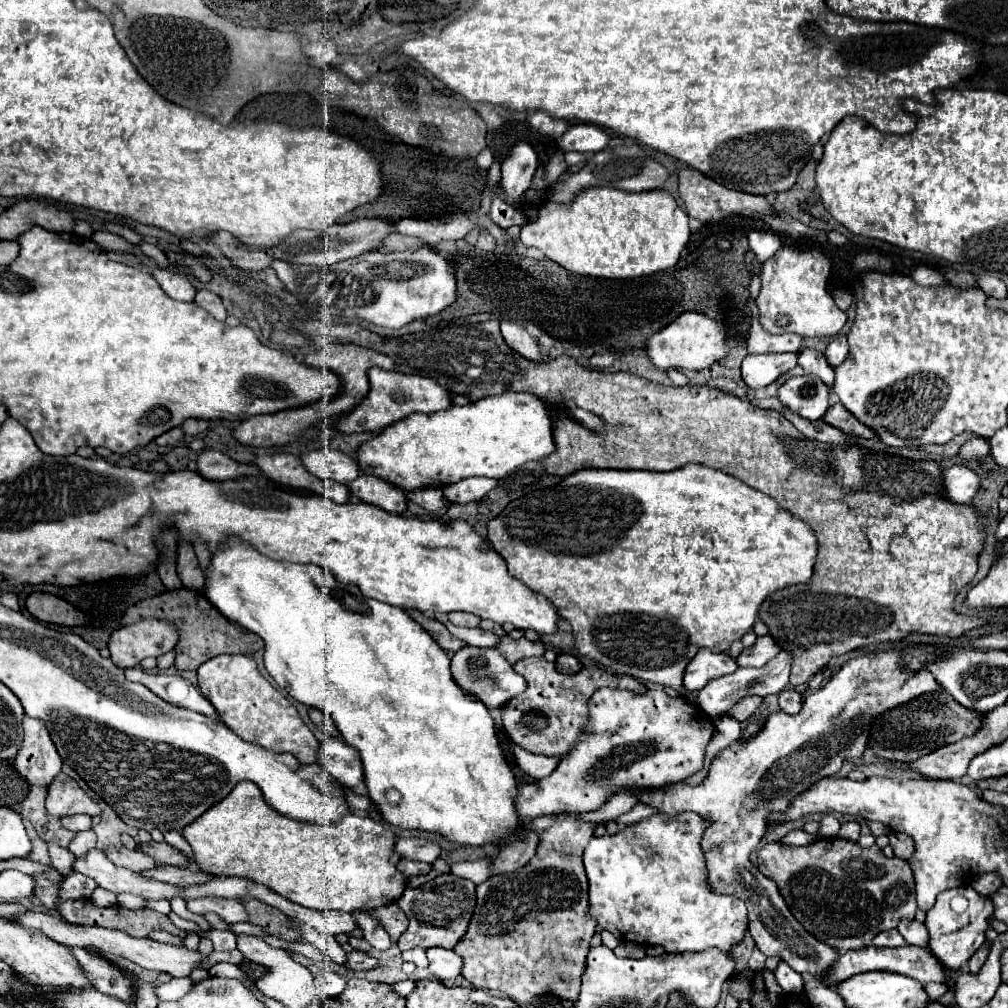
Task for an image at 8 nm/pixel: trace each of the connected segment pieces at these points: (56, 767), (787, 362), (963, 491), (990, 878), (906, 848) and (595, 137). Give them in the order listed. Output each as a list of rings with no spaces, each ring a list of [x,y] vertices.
[[[24,716],[24,744],[14,766],[30,784],[44,786],[48,786],[62,770],[62,758],[56,752],[44,720]]]
[[[748,354],[742,362],[742,380],[750,388],[764,388],[796,366],[796,354]]]
[[[954,464],[952,468],[944,470],[944,482],[946,482],[946,496],[950,496],[950,502],[962,502],[962,504],[970,504],[982,484],[980,476],[966,464]]]
[[[980,874],[980,876],[976,876],[976,880],[972,882],[972,888],[974,888],[978,894],[982,894],[982,896],[994,894],[1000,886],[1002,886],[1002,880],[1000,880],[1000,878],[994,878],[994,874]]]
[[[890,832],[888,834],[890,836],[890,846],[894,848],[894,854],[898,856],[898,858],[910,858],[910,854],[912,854],[912,848],[914,848],[914,844],[910,842],[910,838],[906,838],[906,836],[902,836],[902,834],[894,834],[894,832]]]
[[[574,124],[570,126],[570,130],[566,130],[566,134],[558,140],[558,146],[568,152],[568,150],[578,150],[584,154],[594,154],[600,152],[608,146],[608,134],[598,128],[598,126],[590,126],[590,124]]]

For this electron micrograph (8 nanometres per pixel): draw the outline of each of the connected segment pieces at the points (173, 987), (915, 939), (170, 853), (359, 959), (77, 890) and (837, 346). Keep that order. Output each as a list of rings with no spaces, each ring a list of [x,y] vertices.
[[[172,978],[170,982],[156,984],[154,992],[156,992],[158,1000],[178,1000],[178,998],[182,998],[190,990],[192,984],[194,982],[190,978]]]
[[[900,922],[898,926],[898,932],[904,936],[904,940],[912,946],[922,946],[926,948],[926,944],[930,942],[930,934],[928,934],[928,928],[920,922]]]
[[[150,840],[148,844],[140,844],[140,850],[148,856],[152,856],[158,864],[168,864],[168,866],[186,866],[190,862],[190,858],[186,854],[182,854],[180,850],[176,850],[174,846],[166,844],[166,842],[154,842]]]
[[[354,950],[354,952],[348,952],[348,966],[352,970],[366,972],[366,970],[372,970],[372,968],[378,966],[378,958],[372,958],[372,956],[364,954],[364,952],[356,952]]]
[[[72,872],[64,880],[64,884],[60,888],[60,898],[64,898],[64,900],[70,900],[70,898],[76,898],[76,900],[78,898],[90,898],[94,888],[96,888],[96,882],[92,878],[84,876],[84,874],[78,874],[78,872]]]
[[[836,336],[836,338],[828,344],[824,356],[826,356],[826,360],[828,360],[828,364],[830,364],[832,368],[836,368],[838,364],[842,364],[842,362],[846,360],[846,356],[848,356],[846,336]]]

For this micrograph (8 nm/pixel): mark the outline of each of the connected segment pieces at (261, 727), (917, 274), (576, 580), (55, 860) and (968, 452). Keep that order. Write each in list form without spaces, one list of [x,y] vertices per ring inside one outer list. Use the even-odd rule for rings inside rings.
[[[224,654],[204,662],[198,668],[198,688],[212,704],[216,704],[222,722],[242,740],[276,754],[292,754],[300,764],[318,762],[318,738],[302,722],[298,710],[260,674],[252,656]],[[232,690],[238,690],[238,698],[232,694]]]
[[[918,266],[916,270],[910,272],[910,278],[918,284],[918,286],[940,286],[944,282],[944,276],[938,274],[936,270],[928,268],[928,266]]]
[[[686,464],[670,472],[646,472],[646,470],[578,470],[578,474],[566,476],[560,484],[538,490],[538,494],[528,494],[518,498],[502,510],[494,520],[488,522],[488,540],[494,550],[506,560],[510,576],[524,582],[532,592],[538,592],[552,600],[558,614],[572,626],[576,648],[582,656],[598,660],[604,668],[616,674],[628,674],[642,682],[654,682],[674,688],[678,694],[684,688],[682,674],[688,662],[694,658],[696,650],[710,648],[712,652],[726,652],[732,642],[740,640],[746,632],[754,628],[758,620],[758,610],[768,600],[770,594],[800,582],[808,582],[818,556],[818,538],[806,520],[784,510],[768,494],[750,488],[742,480],[728,476],[726,472],[702,466]]]
[[[48,844],[48,852],[50,852],[50,860],[52,860],[52,868],[56,868],[60,874],[70,874],[72,872],[72,862],[74,862],[74,854],[58,844]]]
[[[974,438],[974,440],[968,440],[962,448],[960,448],[960,456],[964,460],[972,460],[972,458],[982,458],[990,452],[990,444],[986,438]]]

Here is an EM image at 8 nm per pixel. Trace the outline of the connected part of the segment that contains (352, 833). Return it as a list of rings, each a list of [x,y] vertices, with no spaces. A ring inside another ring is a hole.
[[[240,782],[222,802],[206,810],[206,816],[202,814],[194,826],[186,826],[182,834],[190,842],[200,870],[214,876],[248,876],[250,880],[260,882],[276,894],[306,908],[340,912],[352,912],[358,908],[374,910],[398,902],[406,888],[406,876],[398,870],[400,854],[394,850],[396,834],[390,828],[374,822],[368,816],[358,816],[352,812],[348,812],[342,822],[334,822],[330,826],[288,818],[276,812],[264,800],[254,782]]]

